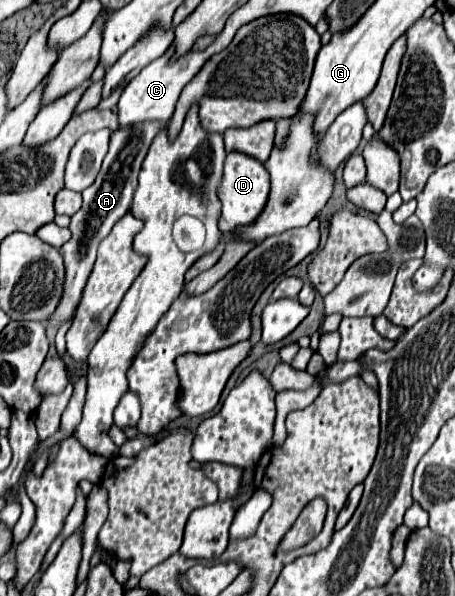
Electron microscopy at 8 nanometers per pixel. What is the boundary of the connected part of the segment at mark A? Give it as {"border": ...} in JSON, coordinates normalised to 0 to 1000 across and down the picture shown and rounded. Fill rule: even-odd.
{"border":[[[297,206],[297,213],[279,213],[279,220],[248,220],[244,223],[240,257],[226,270],[226,280],[213,294],[213,304],[182,320],[182,347],[156,364],[152,384],[156,384],[160,398],[152,408],[143,408],[134,414],[138,435],[143,435],[143,451],[147,451],[143,488],[138,488],[138,502],[134,502],[130,515],[103,535],[108,545],[130,549],[138,539],[160,532],[160,525],[174,512],[182,482],[191,475],[191,465],[200,461],[213,414],[240,394],[240,388],[248,384],[248,374],[257,374],[284,354],[288,331],[292,331],[292,320],[301,314],[301,294],[305,294],[310,273],[327,253],[336,230],[349,220],[354,220],[354,206]]]}

